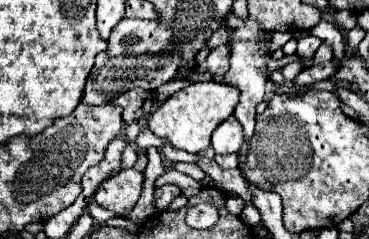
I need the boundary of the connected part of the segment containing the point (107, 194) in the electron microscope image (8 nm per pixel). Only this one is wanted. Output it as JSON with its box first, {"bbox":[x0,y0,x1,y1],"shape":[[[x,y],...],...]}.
{"bbox":[95,168,143,214],"shape":[[[135,168],[121,170],[113,178],[101,184],[95,194],[99,206],[115,212],[115,214],[129,214],[139,200],[143,184],[143,174]]]}

